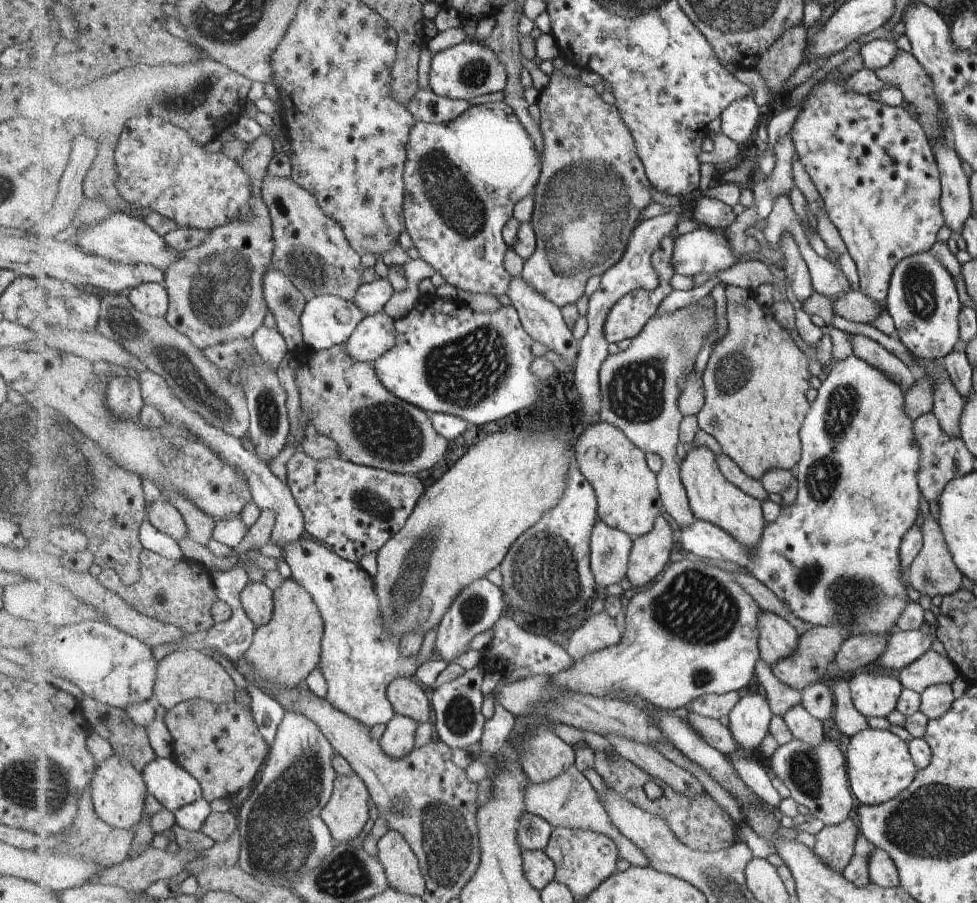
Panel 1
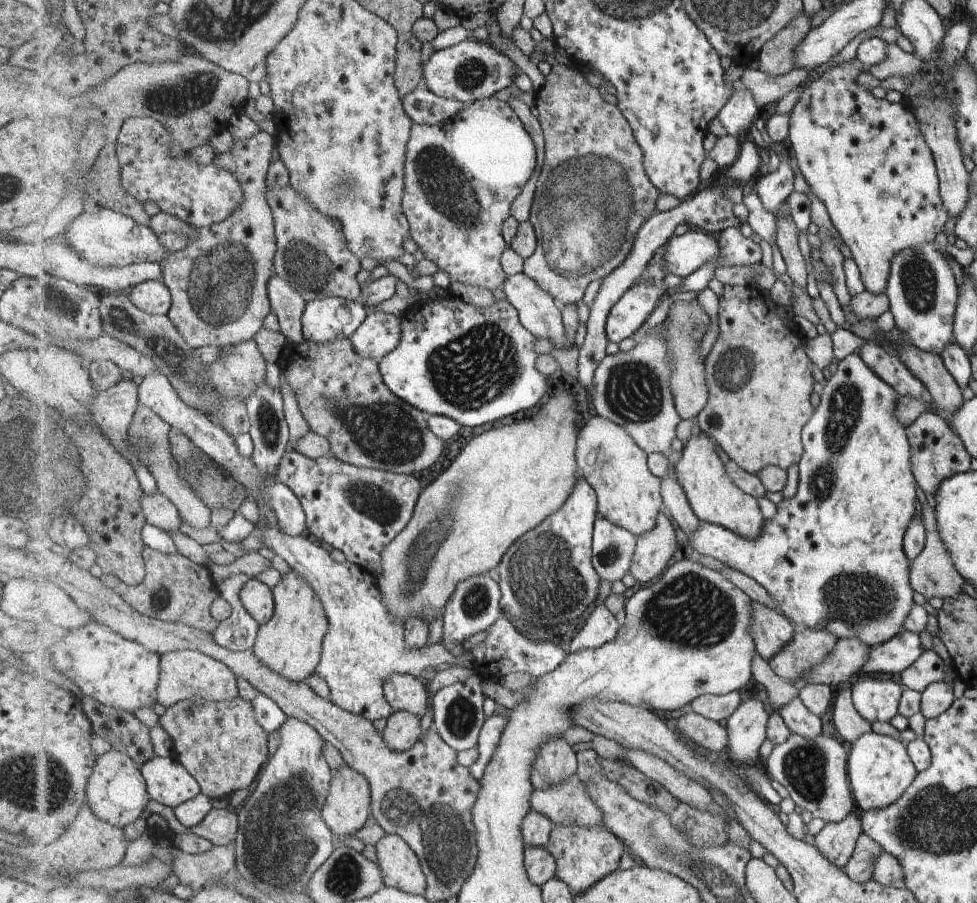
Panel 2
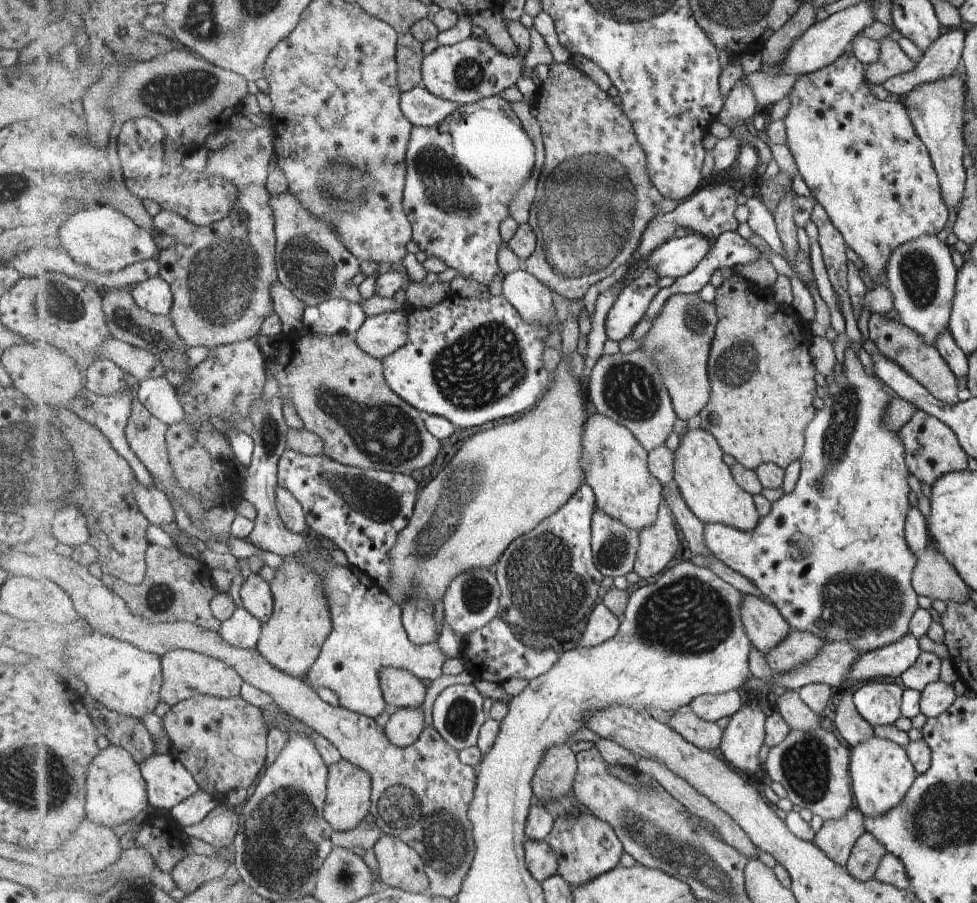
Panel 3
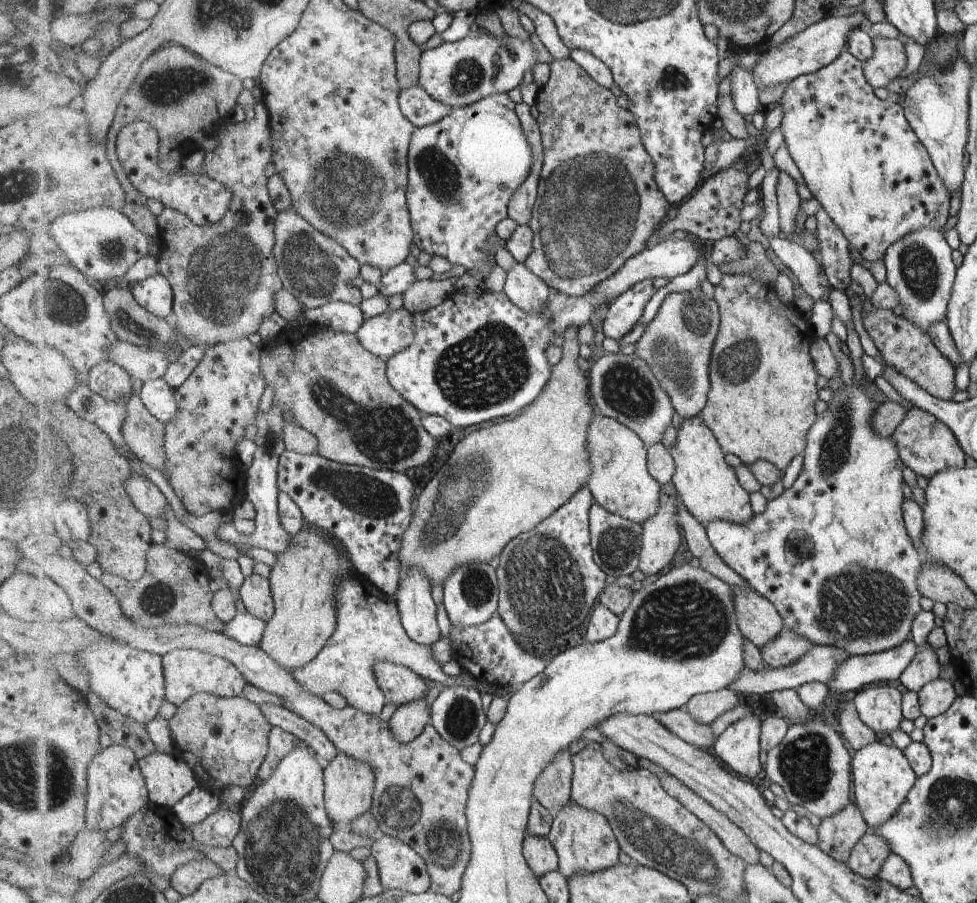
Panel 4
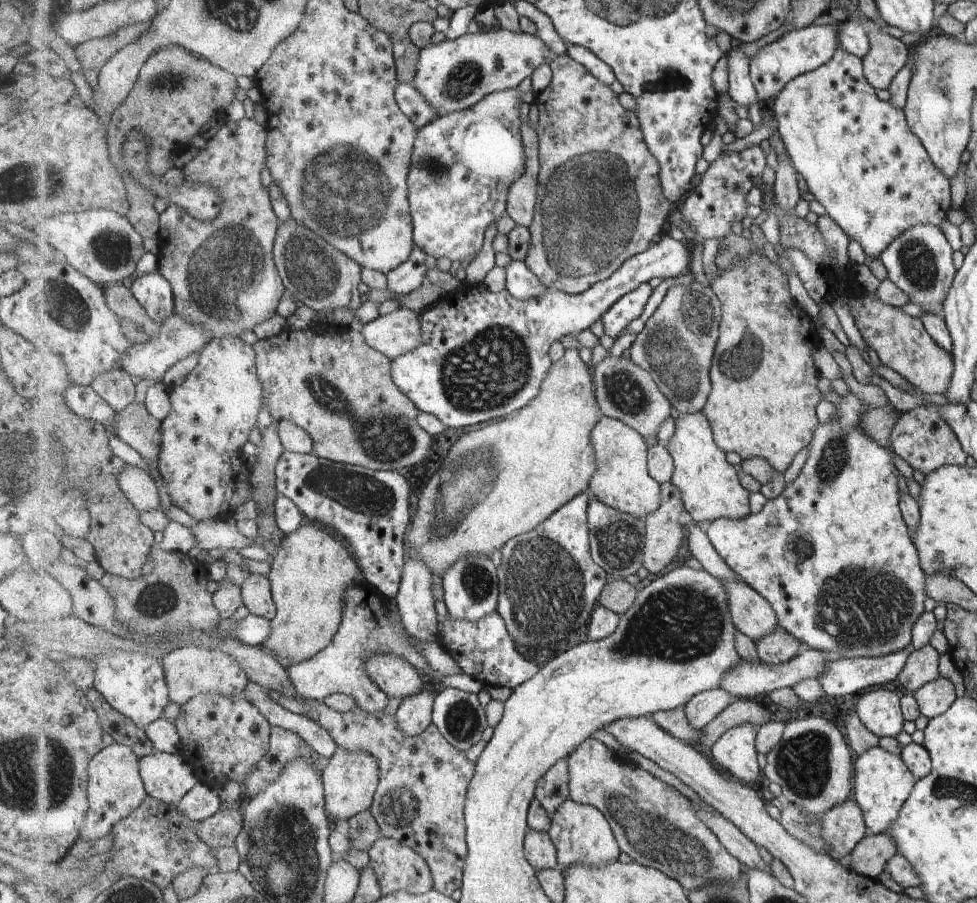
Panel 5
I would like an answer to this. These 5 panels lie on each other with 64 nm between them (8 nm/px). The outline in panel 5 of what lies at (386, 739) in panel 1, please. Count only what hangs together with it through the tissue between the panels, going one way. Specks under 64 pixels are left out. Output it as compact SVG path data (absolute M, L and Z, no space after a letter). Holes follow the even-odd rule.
M425 685L421 692L400 703L396 718L399 720L399 728L407 736L419 736L434 723L434 702L438 691L436 686Z

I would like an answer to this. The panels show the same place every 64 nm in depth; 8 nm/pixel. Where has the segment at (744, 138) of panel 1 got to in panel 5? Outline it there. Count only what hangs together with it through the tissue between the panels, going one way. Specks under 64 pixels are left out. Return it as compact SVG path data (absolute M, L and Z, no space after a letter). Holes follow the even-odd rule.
M730 48L725 54L729 60L730 89L728 94L739 106L751 108L759 102L759 95L750 71L750 58L745 56L743 50Z

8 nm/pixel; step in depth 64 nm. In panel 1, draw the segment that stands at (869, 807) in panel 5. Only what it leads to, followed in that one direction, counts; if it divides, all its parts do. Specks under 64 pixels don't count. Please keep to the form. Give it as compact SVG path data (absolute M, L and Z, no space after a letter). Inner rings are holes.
M868 728L859 732L847 747L849 780L860 804L883 804L893 799L915 778L916 765L911 762L907 744L889 730Z

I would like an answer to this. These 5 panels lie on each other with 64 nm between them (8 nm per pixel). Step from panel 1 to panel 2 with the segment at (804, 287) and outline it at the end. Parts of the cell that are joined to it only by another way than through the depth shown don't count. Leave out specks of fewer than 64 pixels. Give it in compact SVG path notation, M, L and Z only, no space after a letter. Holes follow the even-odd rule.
M787 209L785 216L781 216L781 214L776 216L778 222L777 245L780 247L788 274L794 284L799 284L803 290L808 290L809 270L807 270L807 262L799 248L799 238L797 238L799 231L790 214Z

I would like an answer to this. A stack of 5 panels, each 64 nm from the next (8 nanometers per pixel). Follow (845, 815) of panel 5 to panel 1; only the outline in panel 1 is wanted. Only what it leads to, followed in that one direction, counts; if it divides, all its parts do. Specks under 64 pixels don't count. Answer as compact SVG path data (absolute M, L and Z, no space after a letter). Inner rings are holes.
M848 818L838 825L821 825L815 828L815 852L833 870L843 872L856 852L856 842L860 838L860 827Z

